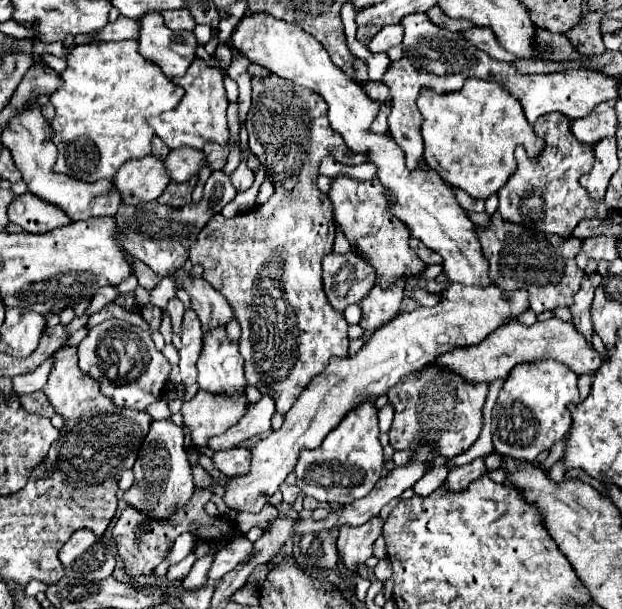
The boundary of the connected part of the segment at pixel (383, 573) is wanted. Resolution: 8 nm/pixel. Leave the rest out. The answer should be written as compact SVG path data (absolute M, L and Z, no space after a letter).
M381 559L379 563L377 563L377 567L373 569L373 573L375 573L375 577L381 581L381 583L385 583L389 577L391 577L391 563L387 561L387 559Z

